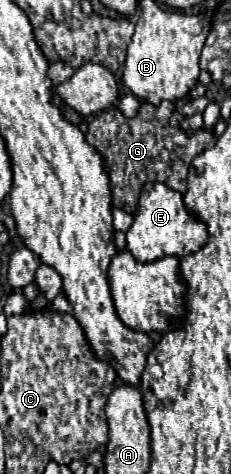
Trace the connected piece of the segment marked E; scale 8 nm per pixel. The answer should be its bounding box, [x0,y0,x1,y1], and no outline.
[126,182,208,262]

